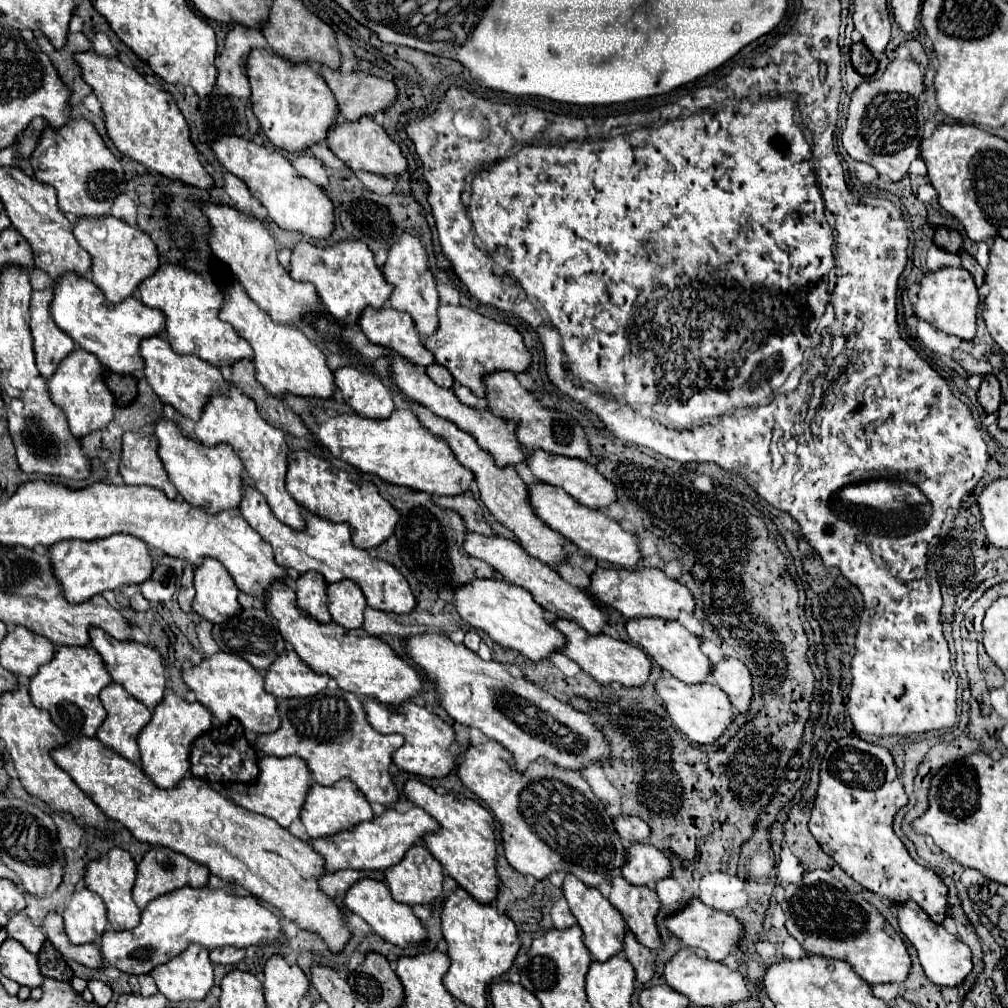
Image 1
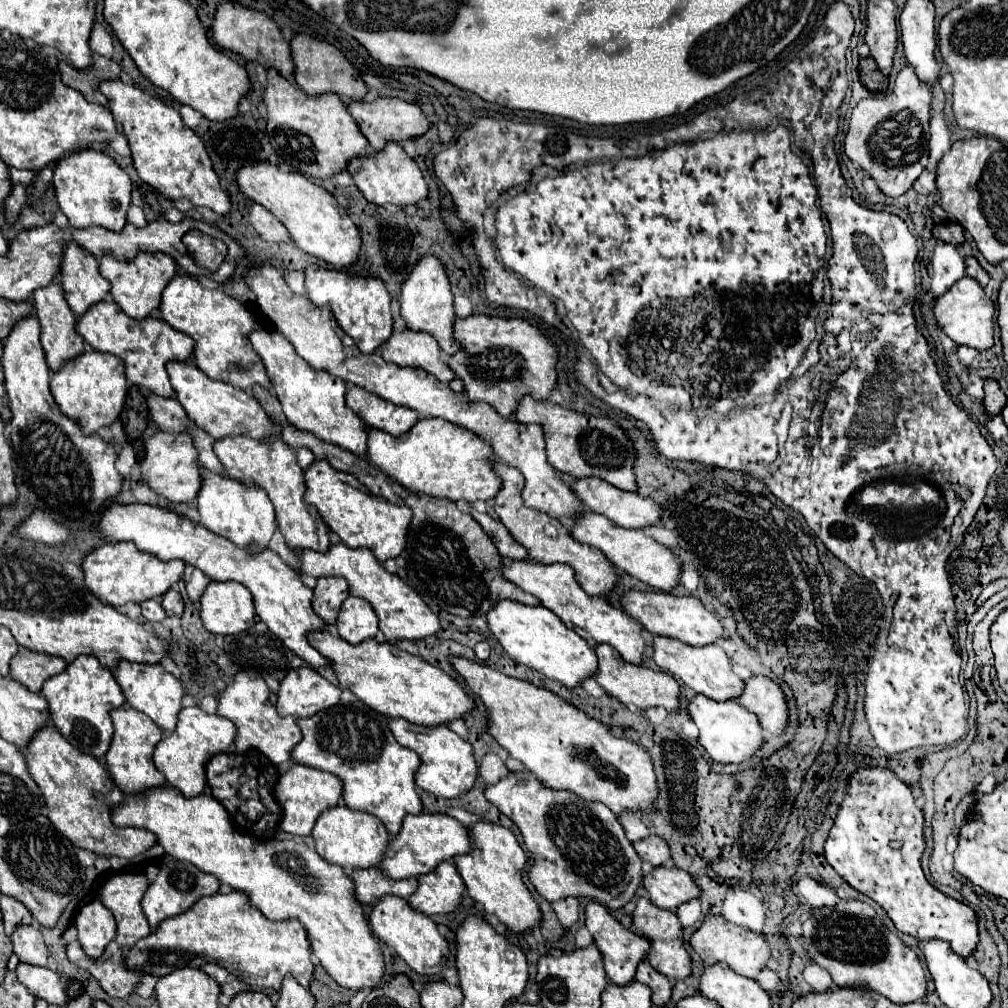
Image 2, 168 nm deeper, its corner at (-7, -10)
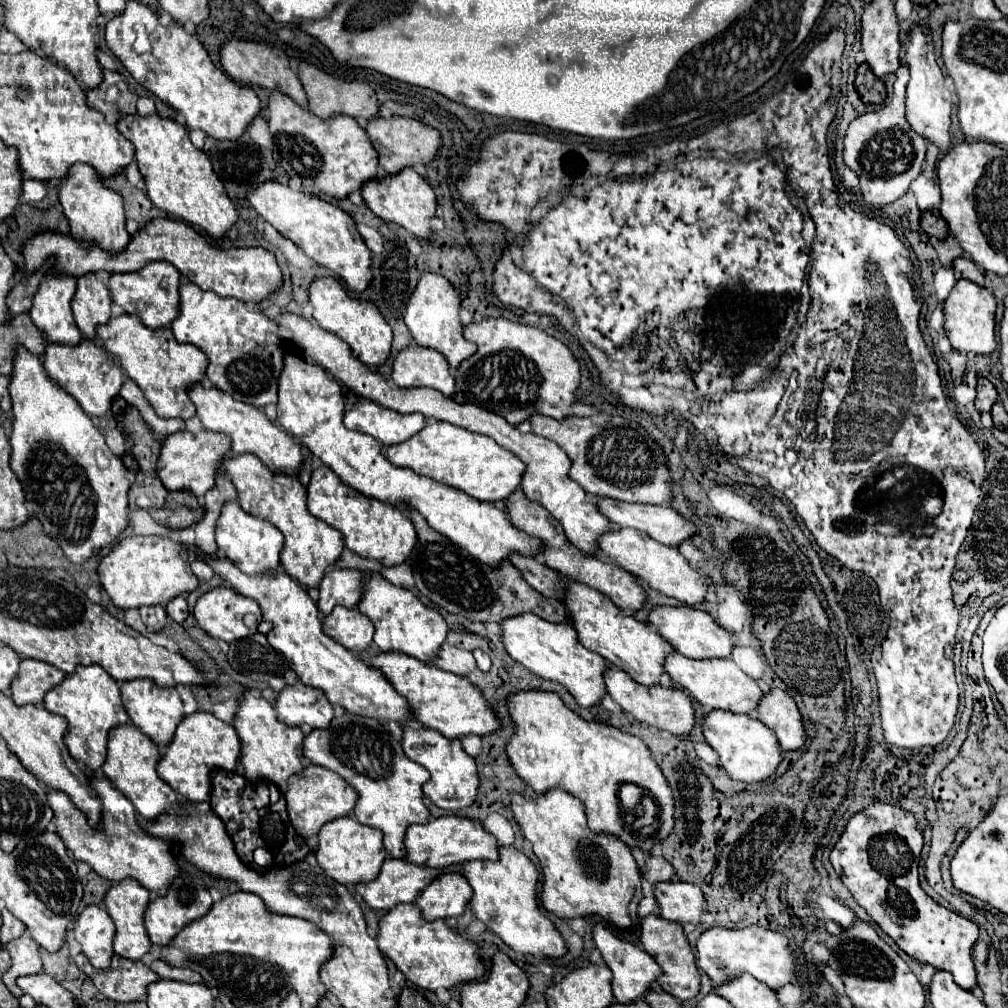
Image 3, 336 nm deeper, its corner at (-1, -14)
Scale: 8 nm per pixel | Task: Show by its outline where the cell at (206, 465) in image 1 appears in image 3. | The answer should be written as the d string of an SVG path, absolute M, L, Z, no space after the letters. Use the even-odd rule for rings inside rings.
M225 503L217 521L217 545L219 551L231 559L247 575L273 573L279 567L279 555L283 549L283 535L269 521L251 517L237 503Z

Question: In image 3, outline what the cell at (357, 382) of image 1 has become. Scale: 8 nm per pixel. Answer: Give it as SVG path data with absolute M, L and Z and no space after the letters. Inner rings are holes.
M363 399L363 401L357 401L351 411L345 413L343 423L347 429L371 435L381 445L391 447L417 435L417 431L425 427L427 419L419 413L403 415L383 405L377 405L369 399Z

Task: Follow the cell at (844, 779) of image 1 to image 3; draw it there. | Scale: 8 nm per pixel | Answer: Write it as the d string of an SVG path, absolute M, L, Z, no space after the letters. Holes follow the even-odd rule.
M871 803L867 809L857 813L849 823L839 843L831 851L831 865L841 875L845 887L853 893L855 901L867 911L867 915L913 959L919 963L927 963L939 971L949 971L955 983L967 991L977 987L975 969L971 959L971 947L977 941L979 929L973 921L941 907L933 901L919 885L919 859L923 849L923 835L917 831L917 819L891 803Z

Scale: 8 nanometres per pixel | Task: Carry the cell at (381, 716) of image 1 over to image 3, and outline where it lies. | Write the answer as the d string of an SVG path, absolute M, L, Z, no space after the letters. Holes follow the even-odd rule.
M403 727L403 751L411 761L423 765L431 773L431 779L423 785L423 791L425 797L429 797L437 807L457 811L475 803L479 789L479 771L475 759L463 751L459 739L447 739L433 729Z

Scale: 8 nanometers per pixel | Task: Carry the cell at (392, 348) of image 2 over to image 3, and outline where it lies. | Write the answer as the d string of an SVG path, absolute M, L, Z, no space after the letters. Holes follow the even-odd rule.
M407 347L393 363L393 383L401 389L433 387L447 397L455 395L455 377L447 359L429 347Z

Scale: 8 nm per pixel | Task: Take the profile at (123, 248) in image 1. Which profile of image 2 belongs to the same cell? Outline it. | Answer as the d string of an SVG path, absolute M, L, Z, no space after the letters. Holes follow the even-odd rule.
M161 252L140 253L133 261L117 261L111 255L103 255L99 259L101 275L111 283L113 301L131 317L143 319L149 317L161 303L161 293L165 285L175 275L175 261L169 255Z

